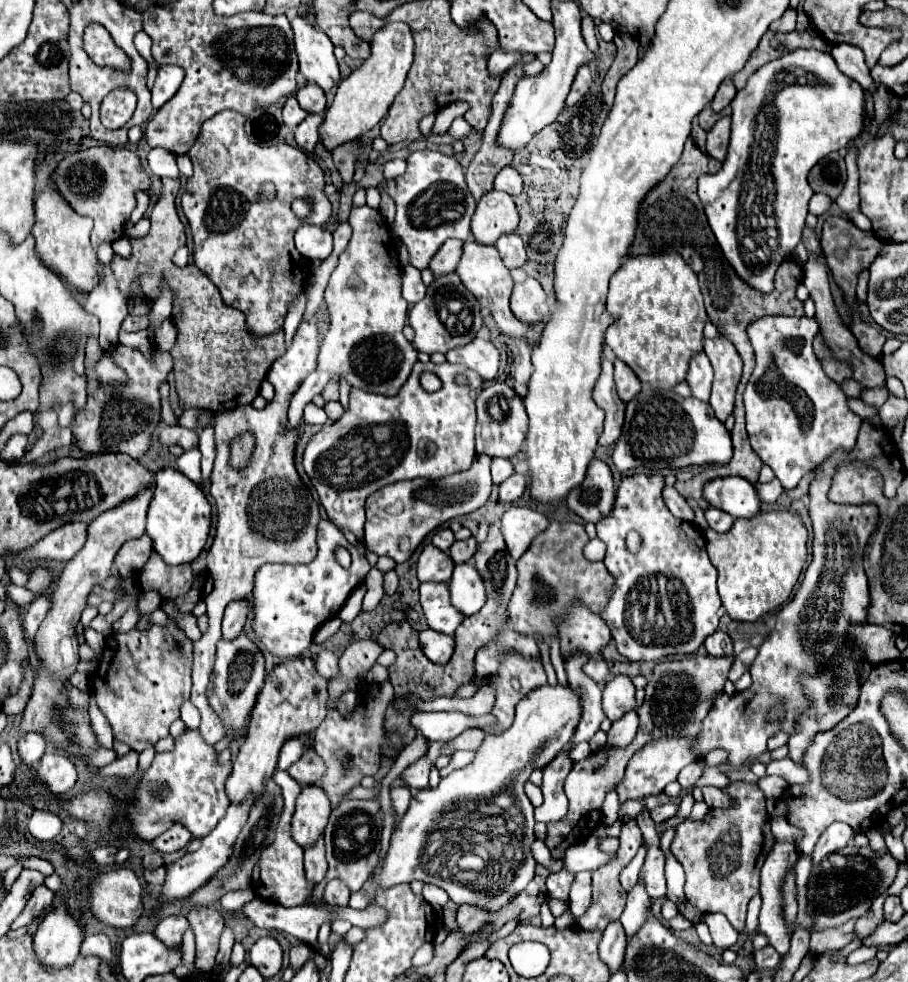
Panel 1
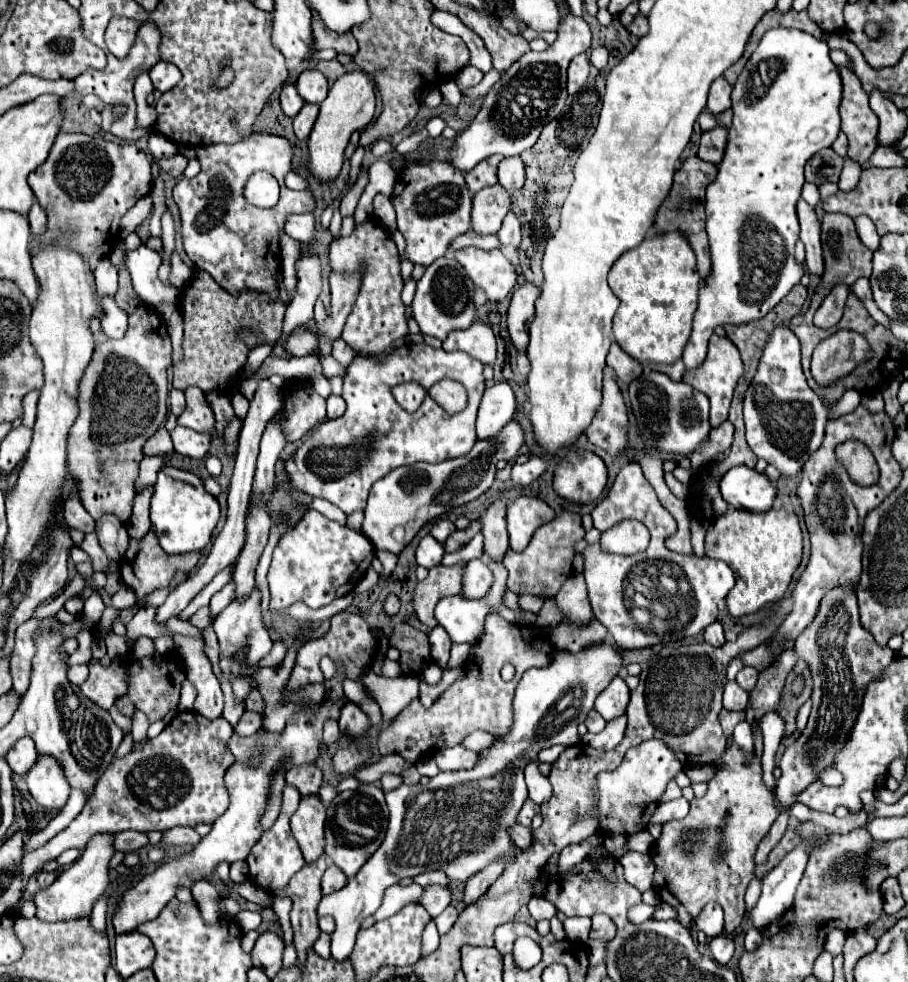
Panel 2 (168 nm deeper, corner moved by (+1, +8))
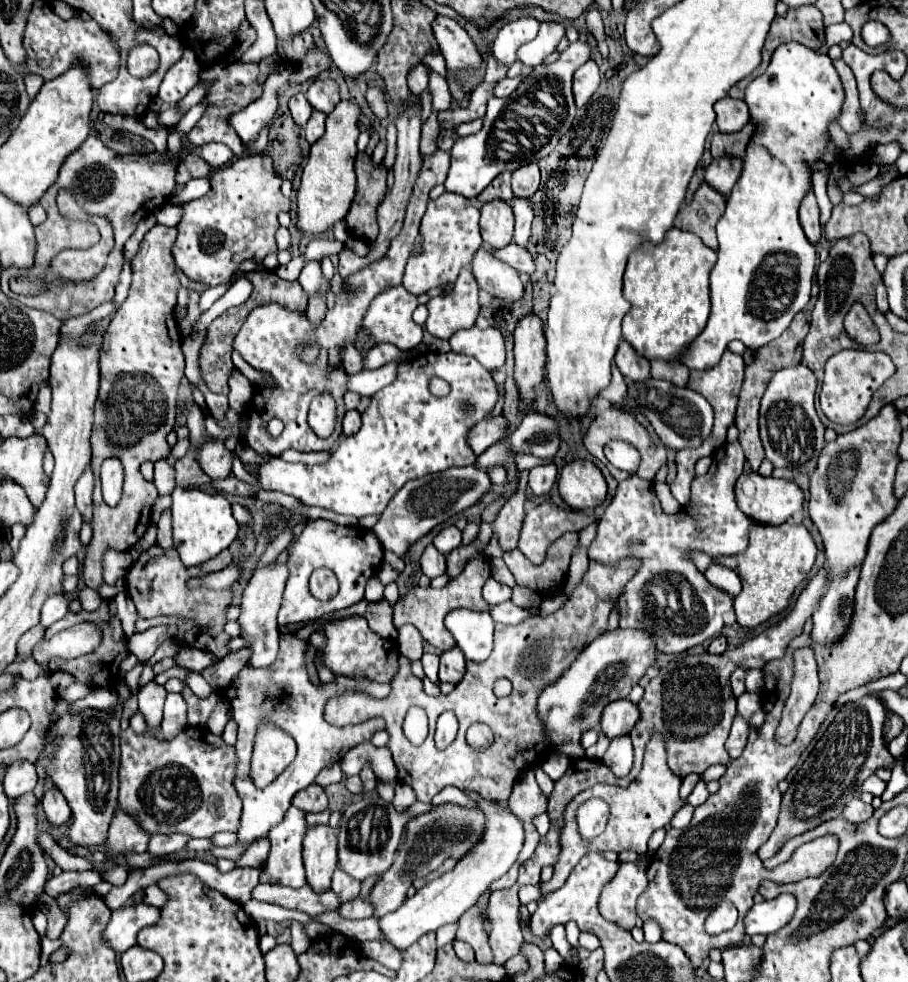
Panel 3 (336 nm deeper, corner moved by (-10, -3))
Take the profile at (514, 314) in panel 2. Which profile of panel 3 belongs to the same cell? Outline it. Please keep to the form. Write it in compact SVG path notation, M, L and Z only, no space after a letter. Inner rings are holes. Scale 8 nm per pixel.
M535 313L525 315L515 331L515 381L521 393L521 409L525 409L535 393L533 387L543 381L545 371L545 337L543 321Z

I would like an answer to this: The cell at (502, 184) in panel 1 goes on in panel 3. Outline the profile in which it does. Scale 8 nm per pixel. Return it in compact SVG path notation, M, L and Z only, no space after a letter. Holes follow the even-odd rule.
M529 163L529 165L515 169L513 177L511 177L511 185L513 185L515 197L523 197L523 199L533 197L539 189L539 167L537 167L537 163Z

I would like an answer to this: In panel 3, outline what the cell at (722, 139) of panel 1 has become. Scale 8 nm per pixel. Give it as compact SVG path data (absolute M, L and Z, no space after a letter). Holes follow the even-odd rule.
M739 157L713 159L705 169L705 181L727 197L741 175L741 169L743 169L743 161Z

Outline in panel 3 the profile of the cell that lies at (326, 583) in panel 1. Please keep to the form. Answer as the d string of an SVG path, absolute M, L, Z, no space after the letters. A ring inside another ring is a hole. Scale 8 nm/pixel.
M325 519L309 521L289 549L289 559L287 559L289 579L279 609L279 625L287 625L295 621L313 621L323 617L325 613L359 603L363 599L367 581L379 571L381 563L383 563L383 547L379 545L373 531L363 529L359 525L343 527ZM317 567L331 569L339 579L339 593L329 601L319 601L309 591L309 577Z

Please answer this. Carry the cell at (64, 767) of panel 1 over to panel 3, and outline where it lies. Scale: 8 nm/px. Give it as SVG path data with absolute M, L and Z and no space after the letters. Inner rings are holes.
M51 787L45 791L41 805L43 805L43 811L45 811L49 823L55 827L65 825L71 819L71 809L67 805L67 799L63 797L63 793L59 793L57 787Z

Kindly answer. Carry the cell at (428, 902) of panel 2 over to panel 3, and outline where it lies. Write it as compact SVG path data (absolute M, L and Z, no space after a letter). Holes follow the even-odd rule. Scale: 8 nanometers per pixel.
M487 801L481 803L481 809L485 811L487 823L485 823L485 835L477 847L473 847L457 865L453 871L429 881L423 889L419 889L411 899L407 899L397 911L387 913L383 919L379 919L379 927L385 933L387 941L397 947L405 949L413 945L421 935L429 931L437 931L443 925L455 923L469 907L475 905L475 901L489 889L489 885L507 873L507 869L515 863L521 845L523 845L523 825L521 821L509 813L507 809L497 809L489 805Z

